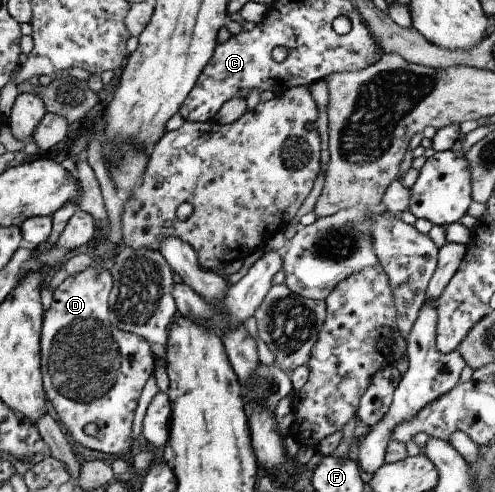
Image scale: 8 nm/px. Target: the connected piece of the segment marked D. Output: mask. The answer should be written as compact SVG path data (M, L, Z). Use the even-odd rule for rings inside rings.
M87 268L76 276L69 276L62 282L58 287L55 288L53 293L53 300L50 308L44 311L43 314L43 325L41 326L41 371L44 379L44 390L47 396L47 400L50 404L50 409L64 428L65 432L68 432L72 439L78 444L82 444L90 450L98 450L98 452L104 452L104 454L110 454L110 456L124 456L127 452L133 453L135 451L134 441L132 441L132 421L134 420L134 410L138 404L138 398L142 394L142 388L148 378L153 376L153 370L155 367L155 358L150 346L150 343L137 334L122 331L110 320L109 317L109 294L113 287L112 275L106 271L101 270L100 274L96 272L95 268ZM86 424L97 424L100 427L100 433L96 437L91 437L84 433L84 426Z

